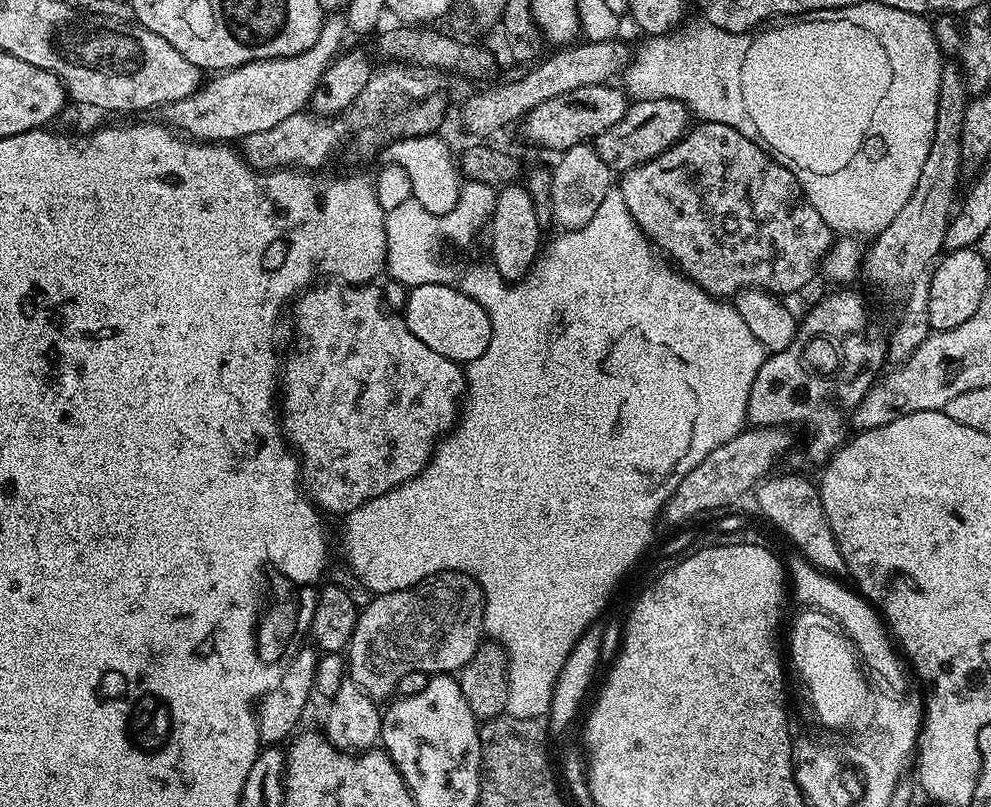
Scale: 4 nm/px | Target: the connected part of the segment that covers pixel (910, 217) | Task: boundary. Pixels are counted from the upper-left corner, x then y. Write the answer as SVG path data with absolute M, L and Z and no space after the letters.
M945 63L942 70L942 78L940 79L940 89L938 90L938 102L936 103L936 122L932 125L932 141L930 142L930 154L926 154L926 163L922 166L922 174L918 174L918 186L914 186L914 194L910 194L910 198L906 198L906 206L902 206L902 210L898 210L898 214L890 222L890 226L886 226L881 232L877 232L874 239L871 241L872 245L867 245L864 258L862 261L862 272L872 284L877 284L884 292L896 292L896 296L900 299L900 313L896 316L896 325L892 328L892 337L886 340L886 352L889 357L893 356L893 361L903 362L910 354L914 354L914 350L918 350L918 346L926 339L930 334L928 326L928 291L930 290L930 278L932 272L935 270L937 263L945 251L944 239L946 238L946 226L948 221L952 219L954 215L954 205L958 200L958 192L956 196L956 183L960 180L960 168L962 169L962 161L960 159L960 135L962 134L962 122L964 121L964 111L968 105L970 99L970 93L965 84L964 74L955 63Z

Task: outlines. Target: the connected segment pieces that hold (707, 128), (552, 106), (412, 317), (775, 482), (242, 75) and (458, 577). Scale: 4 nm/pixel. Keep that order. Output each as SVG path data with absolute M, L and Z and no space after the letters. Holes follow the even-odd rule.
M700 122L697 125L697 128L696 125L689 127L682 139L672 148L665 150L662 155L654 157L645 164L639 164L636 168L631 168L630 171L619 177L618 190L626 202L626 210L632 215L632 221L644 231L644 235L661 253L670 257L671 263L675 267L717 298L735 297L736 293L741 292L744 288L762 288L765 292L785 294L784 292L796 292L799 288L806 287L815 278L816 272L818 276L818 265L832 248L834 243L832 225L822 218L822 214L818 214L818 210L814 210L814 206L810 206L794 173L776 161L776 158L769 152L764 151L754 142L750 142L750 138L738 134L738 130L734 130L730 126L722 126L718 122Z
M611 83L578 86L578 90L558 94L558 98L550 98L534 106L522 117L525 138L540 148L553 148L556 154L570 146L595 141L602 130L610 130L610 126L616 125L628 112L629 93L623 87L612 87L616 86Z
M436 283L411 287L402 315L407 328L419 341L462 366L480 358L490 344L492 323L488 312L453 285Z
M769 475L759 481L755 489L756 504L760 512L776 528L781 528L796 543L795 551L821 572L840 574L845 571L844 559L838 550L834 530L826 522L826 510L822 510L819 487L804 476ZM760 488L760 489L759 489Z
M332 14L320 26L320 37L310 50L286 58L255 60L221 71L194 94L163 109L163 119L185 137L201 142L242 142L250 134L274 130L290 114L305 111L320 87L326 70L341 51L346 35L345 17Z
M437 572L419 584L401 586L394 592L373 595L371 599L365 608L363 605L359 609L354 634L346 649L350 678L371 700L384 702L395 697L400 680L414 670L429 674L459 673L464 664L474 658L478 646L485 639L484 591L479 582L465 572Z

